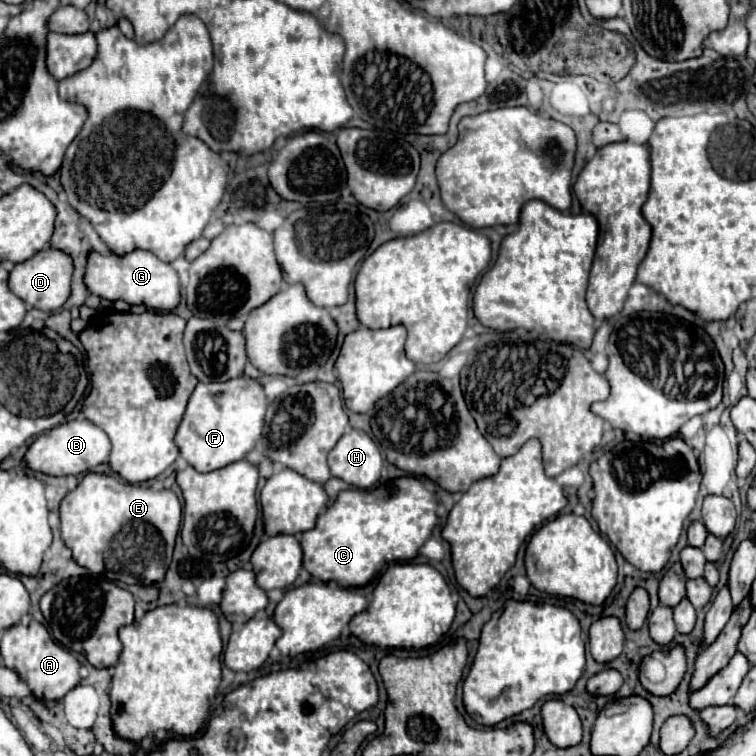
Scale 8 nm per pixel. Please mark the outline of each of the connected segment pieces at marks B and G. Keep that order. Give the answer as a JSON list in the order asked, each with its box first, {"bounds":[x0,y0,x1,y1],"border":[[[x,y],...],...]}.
[{"bounds":[25,420,111,476],"border":[[[73,420],[73,422],[55,426],[53,430],[41,434],[29,446],[25,454],[25,462],[31,470],[37,470],[49,476],[69,476],[69,474],[77,476],[81,472],[95,468],[101,462],[107,462],[109,452],[111,452],[111,442],[101,428],[97,428],[89,420]]]},{"bounds":[85,250,181,312],"border":[[[135,250],[125,256],[101,256],[93,252],[87,262],[87,272],[85,272],[85,284],[89,292],[105,298],[105,300],[125,300],[131,306],[145,304],[147,308],[153,308],[157,312],[173,312],[179,302],[181,302],[181,284],[179,284],[179,274],[177,270],[155,258],[151,252],[145,250]]]}]

